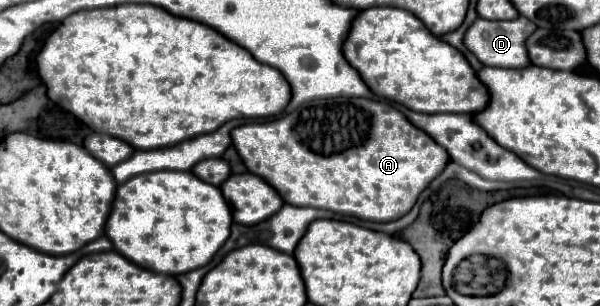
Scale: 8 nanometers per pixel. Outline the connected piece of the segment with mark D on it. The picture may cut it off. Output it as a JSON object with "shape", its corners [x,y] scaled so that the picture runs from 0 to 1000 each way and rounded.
{"shape":[[[865,52],[858,65],[845,65],[845,72],[822,72],[822,65],[808,65],[808,59],[795,59],[788,72],[788,85],[778,98],[775,111],[775,150],[808,209],[808,216],[832,216],[832,222],[872,222],[882,216],[882,176],[875,157],[878,124],[888,111],[888,98],[895,98],[895,85],[888,72],[882,72],[882,59]]]}

